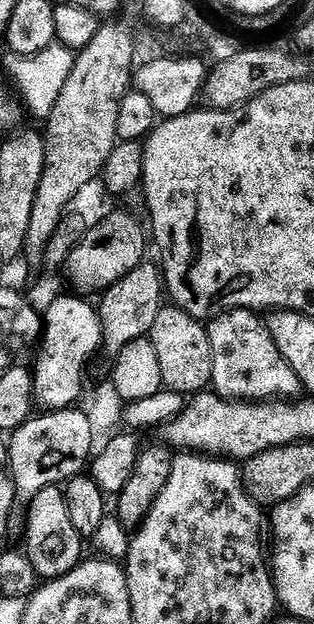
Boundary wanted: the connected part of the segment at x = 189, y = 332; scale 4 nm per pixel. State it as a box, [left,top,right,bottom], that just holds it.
[151,307,213,395]

